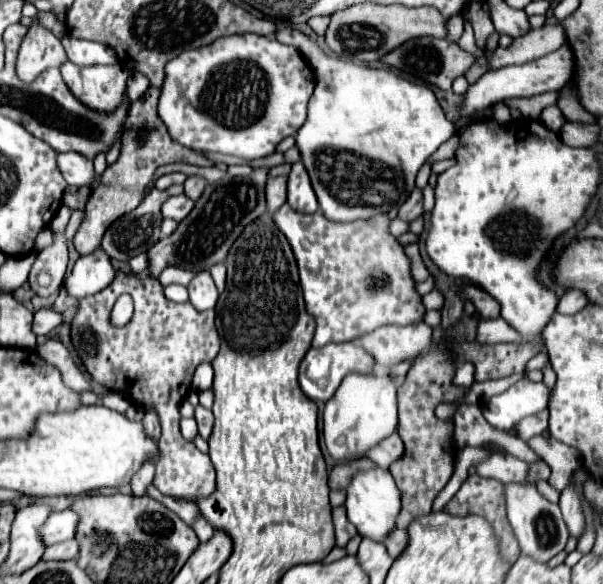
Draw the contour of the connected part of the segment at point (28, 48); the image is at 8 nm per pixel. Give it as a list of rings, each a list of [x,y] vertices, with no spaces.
[[[35,16],[19,50],[17,76],[23,82],[31,82],[45,68],[61,66],[65,60],[67,60],[67,54],[61,40],[53,34],[53,30],[45,28]]]

